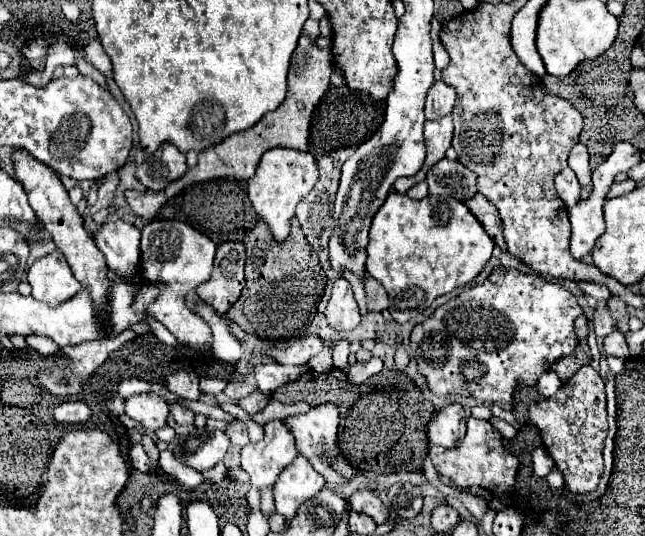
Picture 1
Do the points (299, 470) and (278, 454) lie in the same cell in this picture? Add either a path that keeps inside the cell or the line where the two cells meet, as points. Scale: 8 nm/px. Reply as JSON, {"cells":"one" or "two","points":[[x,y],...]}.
{"cells":"two","points":[[271,490],[281,472],[295,461],[296,454]]}

